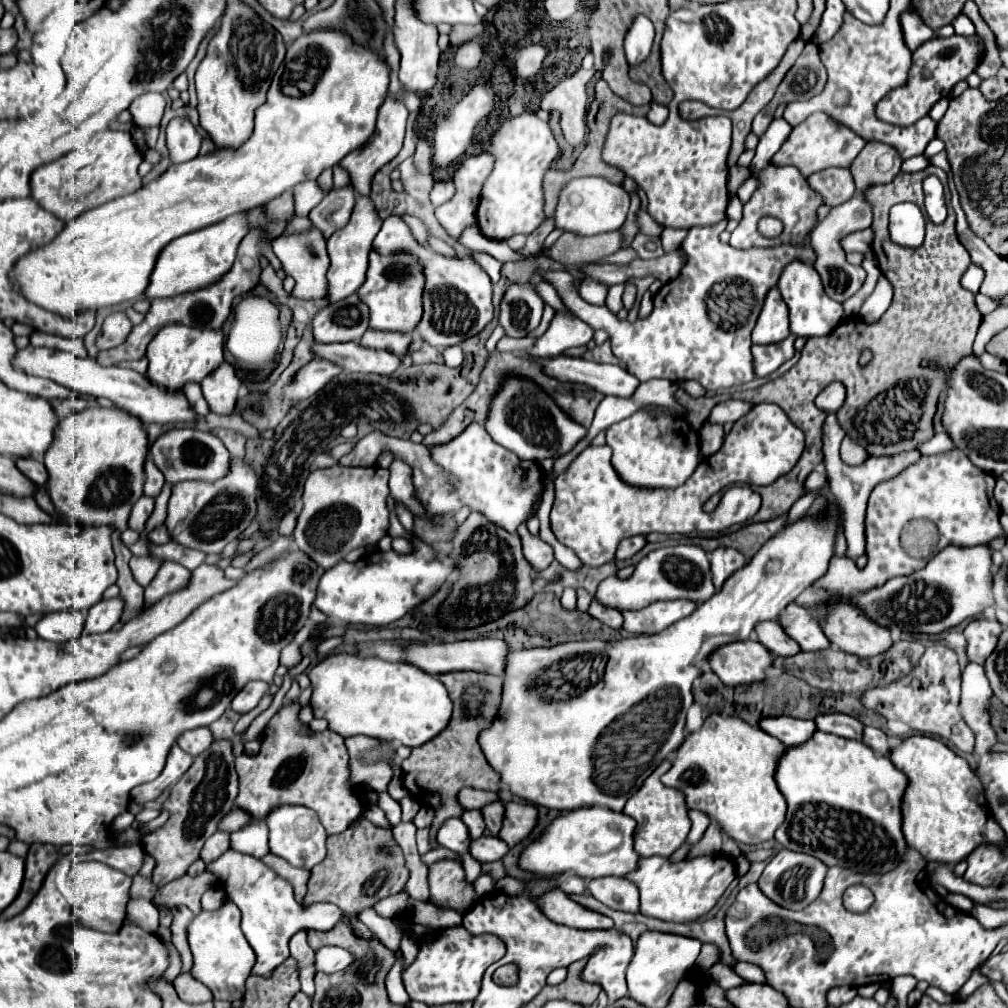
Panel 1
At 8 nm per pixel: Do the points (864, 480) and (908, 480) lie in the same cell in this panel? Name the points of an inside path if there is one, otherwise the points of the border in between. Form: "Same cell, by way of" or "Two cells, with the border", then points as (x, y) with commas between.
Two cells, with the border (865, 554), (864, 520), (872, 490), (878, 484), (901, 474), (902, 470), (905, 470), (910, 464), (917, 462), (921, 455)

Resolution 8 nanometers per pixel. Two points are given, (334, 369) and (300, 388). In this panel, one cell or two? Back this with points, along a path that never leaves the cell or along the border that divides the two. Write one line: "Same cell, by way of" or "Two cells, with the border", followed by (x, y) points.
Same cell, by way of (316, 377)

